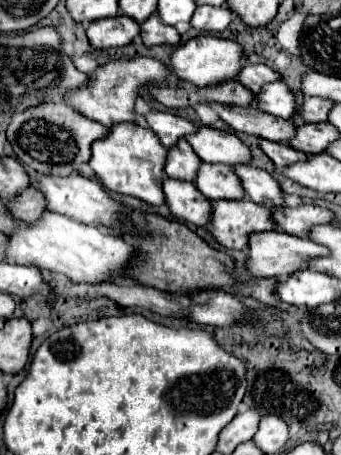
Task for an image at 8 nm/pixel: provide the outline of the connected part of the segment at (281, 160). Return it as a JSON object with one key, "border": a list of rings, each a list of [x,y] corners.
{"border":[[[260,140],[260,148],[266,152],[266,156],[276,164],[278,170],[284,170],[300,160],[306,160],[308,156],[302,154],[300,150],[294,150],[288,144],[280,144],[280,142],[270,142],[270,140]]]}

